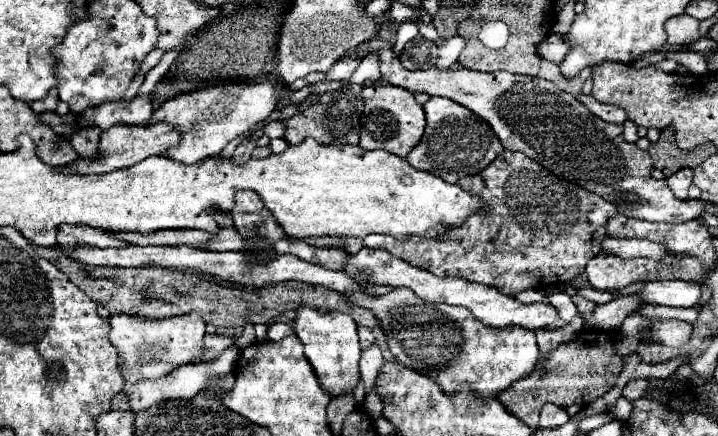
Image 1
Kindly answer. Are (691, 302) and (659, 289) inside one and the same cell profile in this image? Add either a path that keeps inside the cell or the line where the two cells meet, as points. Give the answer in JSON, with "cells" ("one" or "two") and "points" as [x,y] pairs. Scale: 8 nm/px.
{"cells":"one","points":[[675,290]]}

